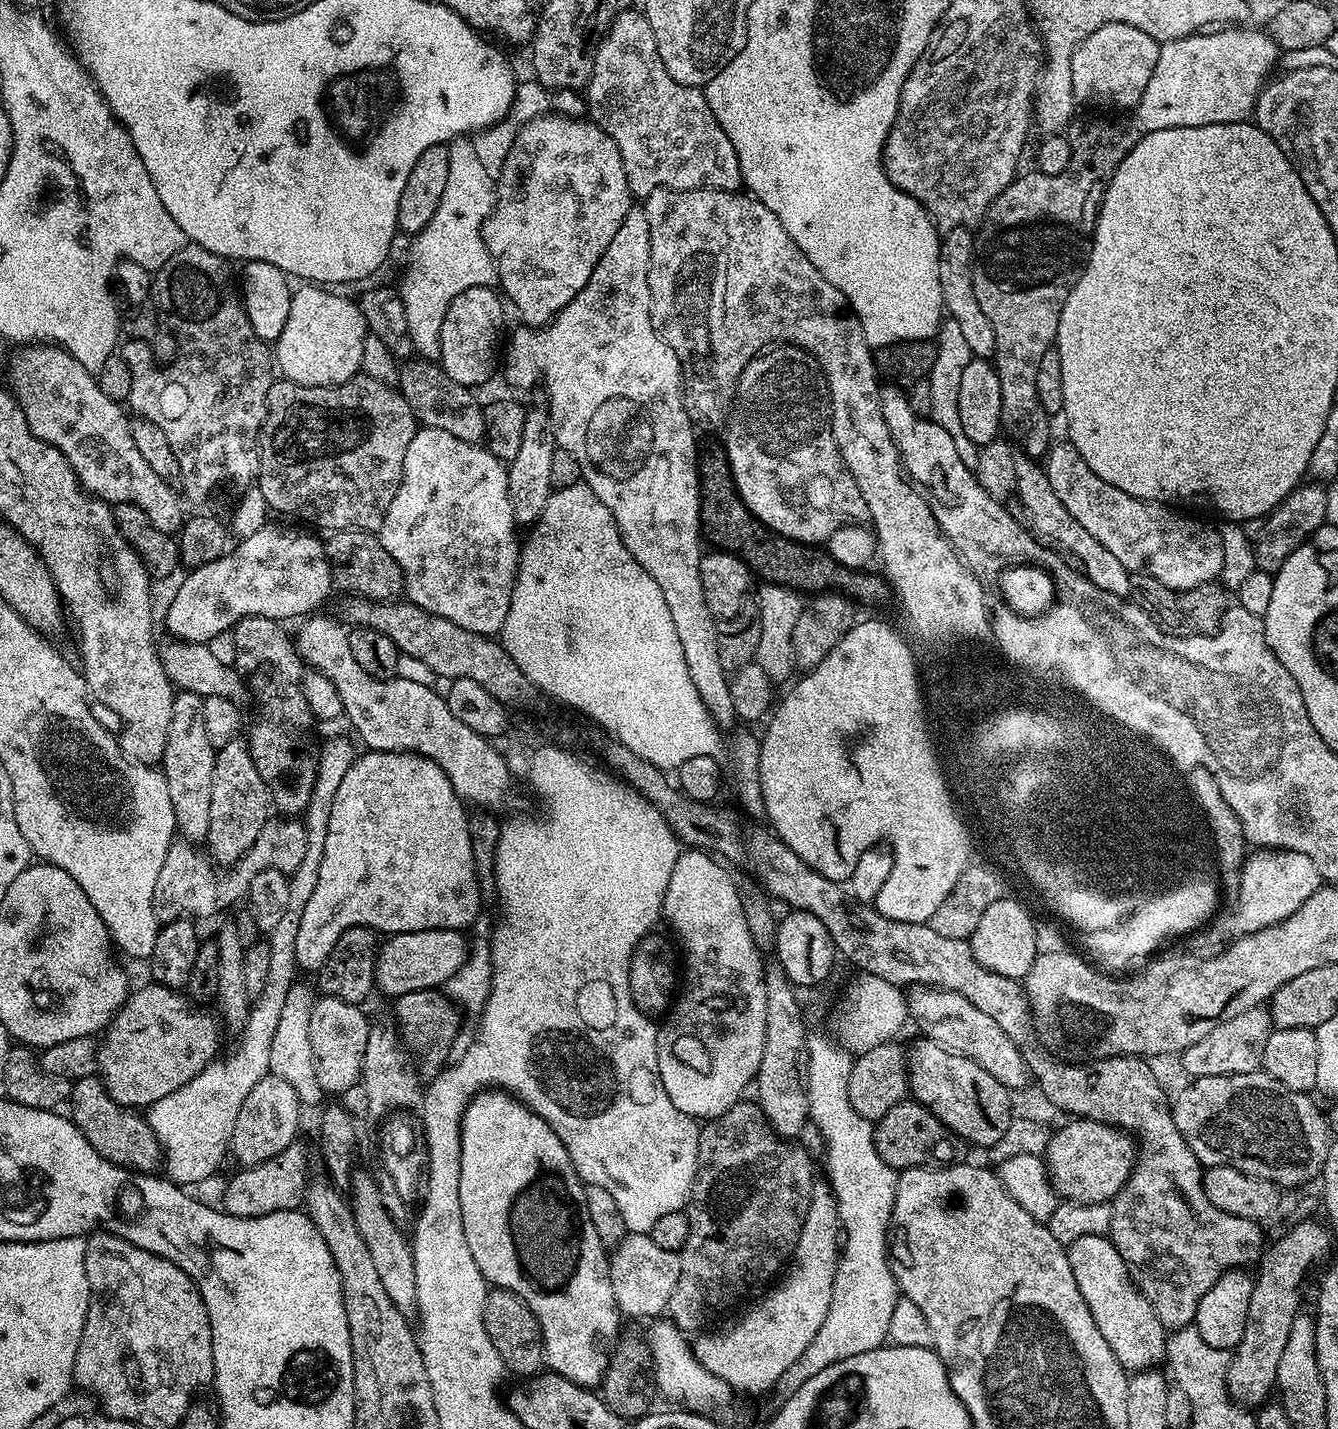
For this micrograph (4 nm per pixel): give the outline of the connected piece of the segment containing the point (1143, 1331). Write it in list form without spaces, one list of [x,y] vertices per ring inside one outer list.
[[[1086,1234],[1086,1238],[1074,1238],[1066,1251],[1074,1282],[1094,1318],[1094,1326],[1098,1326],[1121,1368],[1132,1374],[1155,1369],[1159,1365],[1156,1363],[1165,1359],[1166,1330],[1132,1280],[1111,1239],[1104,1234]]]

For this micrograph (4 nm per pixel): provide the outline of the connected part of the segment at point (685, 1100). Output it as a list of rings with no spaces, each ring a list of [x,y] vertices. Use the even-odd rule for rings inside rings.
[[[684,850],[674,862],[674,870],[670,870],[670,882],[664,891],[664,907],[662,909],[663,919],[668,919],[668,924],[674,931],[680,935],[680,944],[684,947],[684,956],[682,952],[682,964],[688,969],[682,972],[682,987],[679,989],[678,995],[675,997],[674,1003],[671,1005],[670,1011],[663,1017],[664,1025],[659,1025],[656,1033],[656,1057],[658,1058],[658,1074],[662,1086],[666,1090],[666,1094],[670,1098],[670,1102],[674,1102],[674,1106],[682,1114],[691,1116],[697,1122],[707,1122],[716,1119],[717,1116],[726,1114],[726,1110],[730,1110],[735,1104],[741,1103],[742,1096],[740,1091],[744,1087],[751,1085],[756,1078],[756,1071],[762,1062],[762,1050],[766,1042],[766,986],[764,978],[766,969],[760,959],[762,953],[757,948],[754,938],[750,934],[750,930],[744,925],[741,912],[742,900],[738,895],[736,897],[736,884],[728,877],[728,872],[724,868],[719,868],[715,864],[717,861],[713,859],[709,853],[703,850]]]

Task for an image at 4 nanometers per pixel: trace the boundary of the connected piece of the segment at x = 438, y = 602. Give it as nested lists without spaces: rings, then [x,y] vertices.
[[[417,427],[414,438],[410,438],[410,446],[406,446],[406,458],[402,466],[400,485],[394,494],[394,502],[390,502],[382,526],[378,530],[380,544],[386,550],[386,554],[396,560],[397,567],[404,575],[403,591],[406,596],[408,592],[407,599],[432,616],[446,618],[454,622],[454,626],[462,626],[462,630],[477,632],[479,636],[495,637],[500,627],[506,622],[506,614],[510,614],[510,598],[520,569],[522,544],[519,539],[516,541],[516,531],[518,531],[518,525],[512,509],[512,499],[508,493],[508,470],[505,461],[494,458],[494,454],[490,454],[487,447],[462,442],[462,438],[454,438],[454,434],[446,434],[446,430]]]

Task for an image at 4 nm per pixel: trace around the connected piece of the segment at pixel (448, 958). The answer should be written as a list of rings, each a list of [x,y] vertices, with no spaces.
[[[445,929],[441,931],[428,930],[426,932],[398,932],[387,937],[388,940],[379,945],[376,953],[376,962],[374,965],[374,984],[377,989],[380,988],[389,998],[395,998],[402,994],[411,992],[430,992],[440,990],[445,987],[448,979],[454,978],[463,966],[464,961],[468,959],[470,953],[470,944],[464,941],[465,933],[455,929]]]

